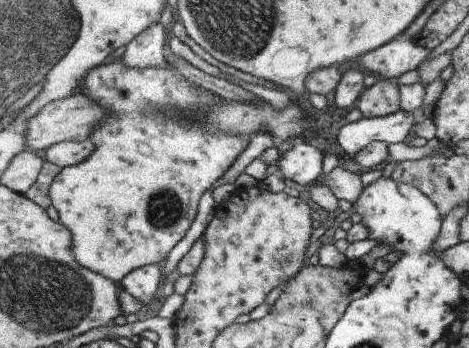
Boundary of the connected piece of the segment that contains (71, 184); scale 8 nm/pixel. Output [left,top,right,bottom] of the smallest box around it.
[50,57,250,282]

